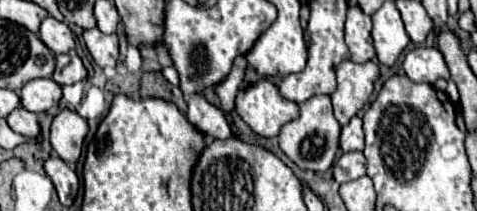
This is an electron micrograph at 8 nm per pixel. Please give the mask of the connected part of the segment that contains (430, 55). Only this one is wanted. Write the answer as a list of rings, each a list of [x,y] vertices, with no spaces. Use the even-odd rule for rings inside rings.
[[[416,48],[412,52],[406,54],[404,64],[402,64],[406,76],[412,82],[426,82],[426,84],[434,84],[438,78],[444,78],[448,82],[448,90],[446,94],[451,102],[459,100],[459,92],[456,84],[450,78],[448,66],[444,62],[444,56],[440,54],[438,48]]]

